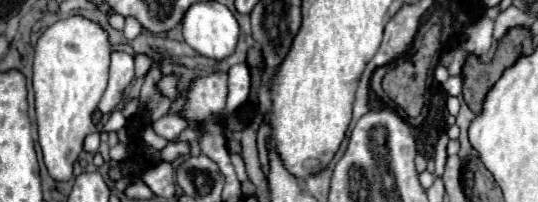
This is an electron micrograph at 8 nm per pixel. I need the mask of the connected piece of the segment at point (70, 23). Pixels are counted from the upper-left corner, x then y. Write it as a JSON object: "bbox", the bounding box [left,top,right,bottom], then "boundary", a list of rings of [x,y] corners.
{"bbox":[32,16,120,182],"boundary":[[[72,16],[52,24],[36,42],[32,84],[36,94],[36,124],[40,136],[38,144],[42,148],[48,174],[56,182],[68,182],[72,178],[74,162],[82,152],[86,134],[120,129],[116,116],[111,116],[102,129],[92,122],[92,112],[96,110],[108,84],[108,64],[108,34],[102,26],[82,16]]]}

